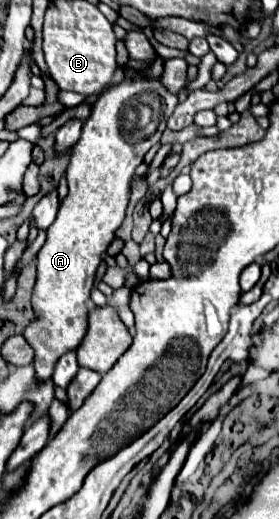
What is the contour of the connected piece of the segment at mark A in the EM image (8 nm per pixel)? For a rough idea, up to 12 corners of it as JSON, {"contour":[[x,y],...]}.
{"contour":[[125,79],[83,123],[37,253],[37,383],[87,333],[135,169],[177,105]]}

